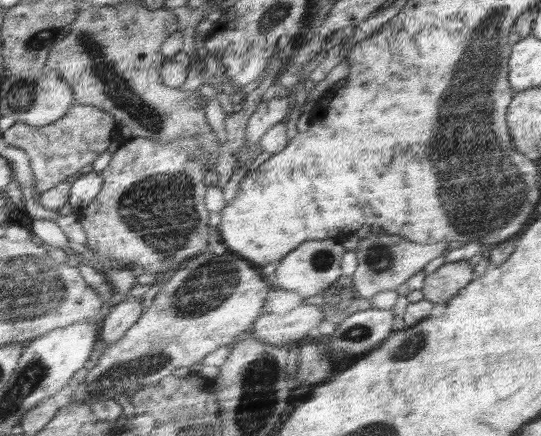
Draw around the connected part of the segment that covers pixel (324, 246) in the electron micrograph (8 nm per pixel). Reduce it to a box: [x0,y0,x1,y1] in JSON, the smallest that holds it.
[276,238,344,299]

